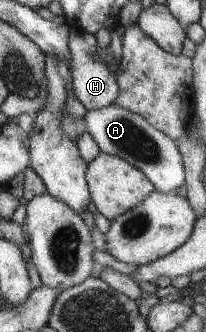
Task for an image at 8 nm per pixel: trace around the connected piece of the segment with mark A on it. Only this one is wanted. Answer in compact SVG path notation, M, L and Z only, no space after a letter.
M112 105L102 109L93 109L87 112L83 119L86 131L94 138L101 153L115 155L134 165L155 186L158 193L174 195L181 193L186 186L186 163L177 142L166 134L159 132L142 116L129 112L127 109Z

